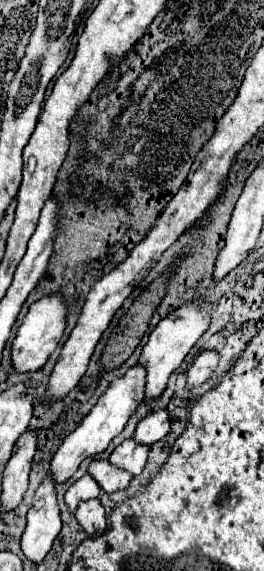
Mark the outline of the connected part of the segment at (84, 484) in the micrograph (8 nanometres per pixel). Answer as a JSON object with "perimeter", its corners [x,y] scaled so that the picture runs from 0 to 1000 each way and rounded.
{"perimeter":[[[318,832],[318,835],[303,835],[295,842],[273,846],[273,853],[250,860],[242,874],[258,881],[258,891],[280,898],[288,884],[303,877],[333,877],[333,874],[356,874],[371,867],[379,867],[379,849],[364,849],[364,842],[348,842],[348,835]]]}

